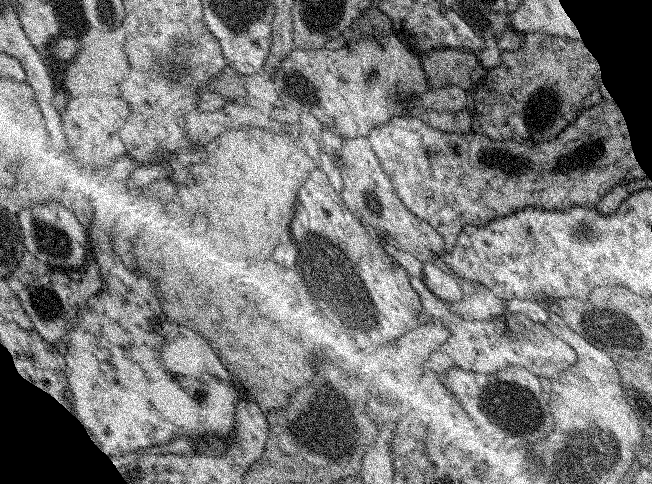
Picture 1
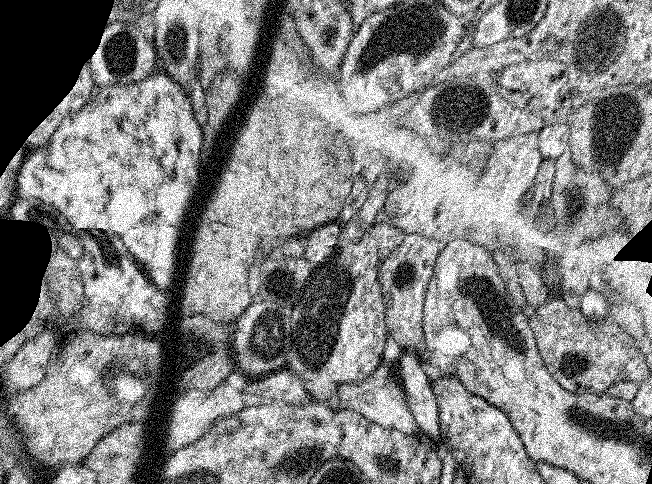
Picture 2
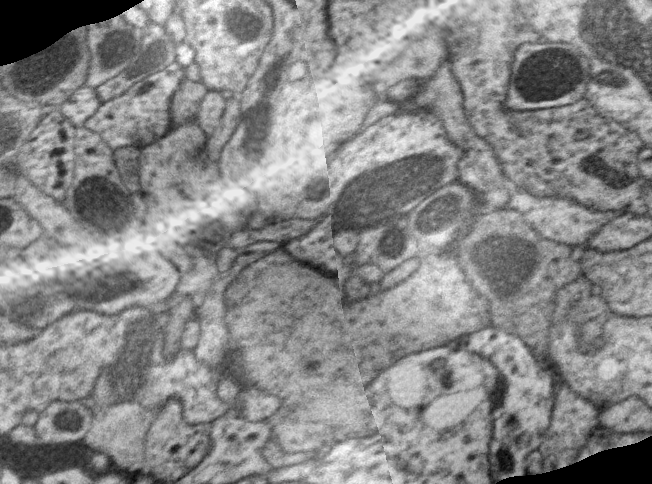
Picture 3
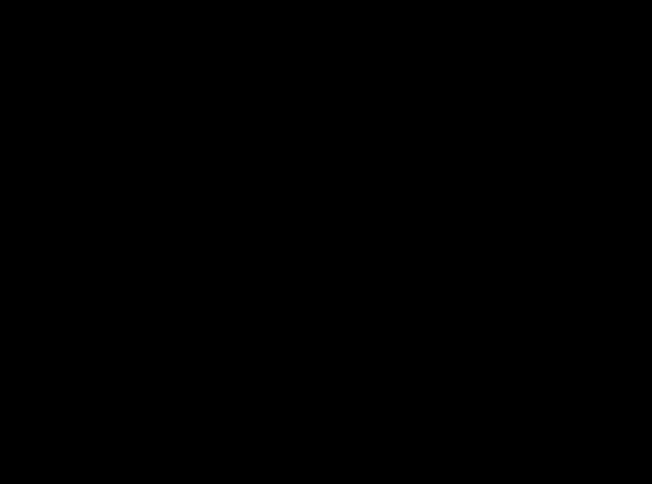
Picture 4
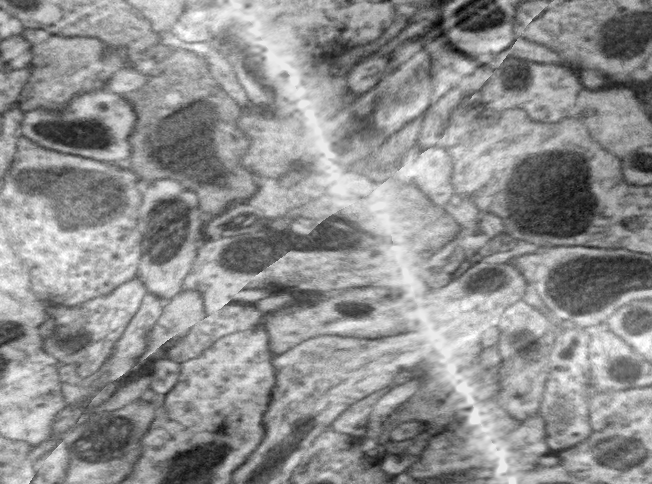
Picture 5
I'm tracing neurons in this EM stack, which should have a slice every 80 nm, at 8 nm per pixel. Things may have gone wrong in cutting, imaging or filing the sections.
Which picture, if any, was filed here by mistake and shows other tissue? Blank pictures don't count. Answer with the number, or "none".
none

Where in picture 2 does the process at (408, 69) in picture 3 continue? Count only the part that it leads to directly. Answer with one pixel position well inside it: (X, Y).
(423, 402)

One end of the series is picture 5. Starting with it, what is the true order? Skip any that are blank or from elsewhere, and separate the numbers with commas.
5, 1, 3, 2

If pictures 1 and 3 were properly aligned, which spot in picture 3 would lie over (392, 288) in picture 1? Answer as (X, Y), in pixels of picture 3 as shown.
(397, 140)

